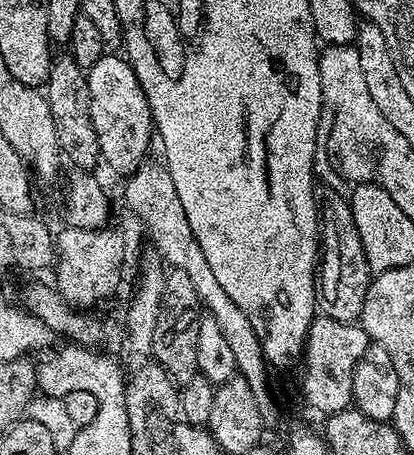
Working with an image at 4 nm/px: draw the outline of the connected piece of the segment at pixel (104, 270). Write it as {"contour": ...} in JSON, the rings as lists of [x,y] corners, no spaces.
{"contour":[[[64,226],[60,233],[55,233],[54,288],[67,304],[77,309],[92,310],[99,300],[110,299],[120,284],[124,272],[124,240],[110,229]]]}

